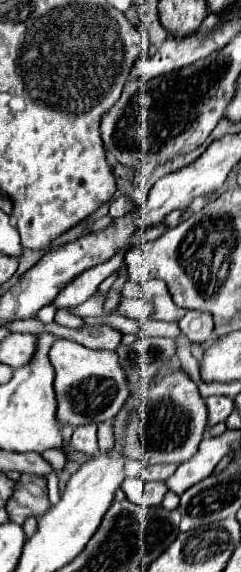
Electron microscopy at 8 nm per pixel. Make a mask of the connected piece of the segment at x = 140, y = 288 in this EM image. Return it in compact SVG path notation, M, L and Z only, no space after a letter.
M148 280L148 282L126 282L120 290L120 298L144 298L152 306L154 320L164 322L178 322L188 310L178 308L176 302L172 302L172 296L168 294L168 288L160 280Z

